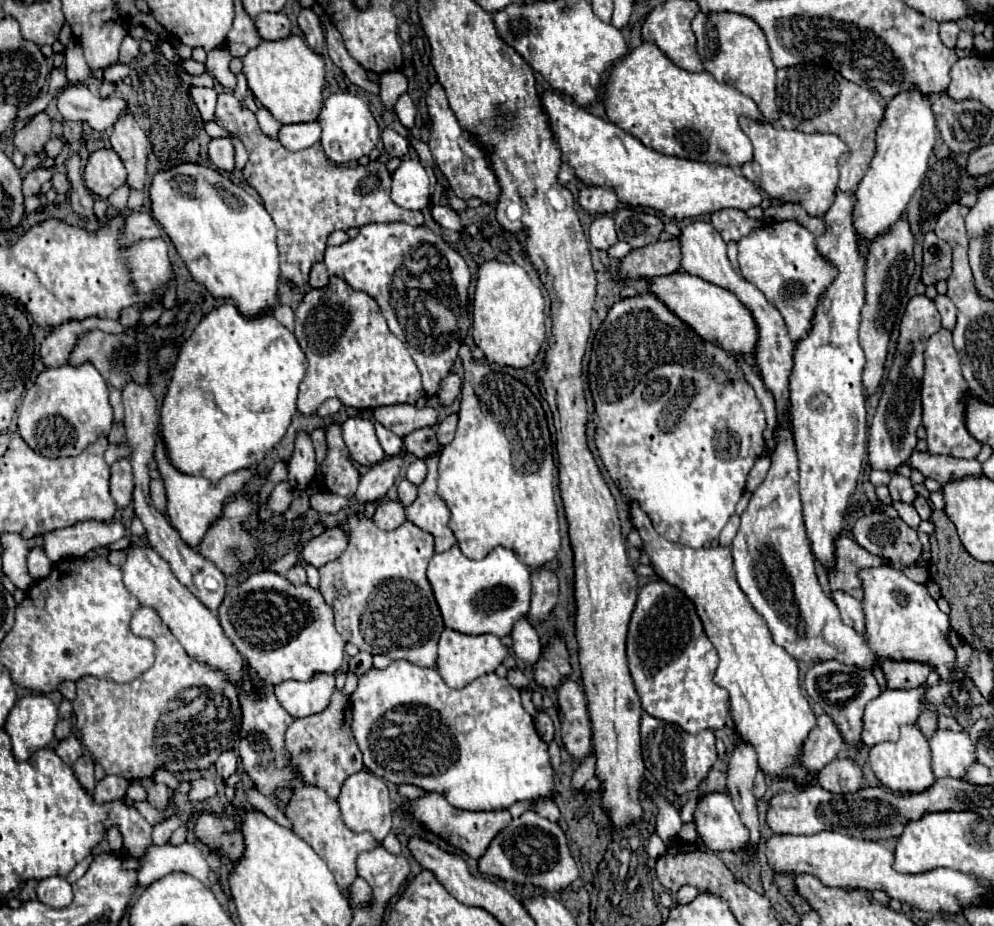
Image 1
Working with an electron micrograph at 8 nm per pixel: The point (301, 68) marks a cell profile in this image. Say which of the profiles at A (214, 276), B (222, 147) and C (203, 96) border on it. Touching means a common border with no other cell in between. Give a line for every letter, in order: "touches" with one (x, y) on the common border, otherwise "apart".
A: apart
B: apart
C: apart

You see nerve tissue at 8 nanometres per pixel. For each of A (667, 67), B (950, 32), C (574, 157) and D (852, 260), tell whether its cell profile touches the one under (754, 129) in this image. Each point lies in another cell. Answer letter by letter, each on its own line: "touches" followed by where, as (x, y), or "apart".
A: touches (748, 136)
B: apart
C: touches (751, 182)
D: touches (831, 204)

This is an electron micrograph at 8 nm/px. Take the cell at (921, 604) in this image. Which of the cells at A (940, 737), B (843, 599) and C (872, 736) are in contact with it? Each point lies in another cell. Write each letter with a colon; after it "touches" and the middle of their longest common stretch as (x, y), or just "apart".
A: apart
B: touches (864, 618)
C: touches (936, 672)

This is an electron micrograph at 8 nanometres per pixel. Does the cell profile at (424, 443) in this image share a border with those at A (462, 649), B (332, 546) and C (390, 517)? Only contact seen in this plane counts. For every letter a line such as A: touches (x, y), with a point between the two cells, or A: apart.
A: apart
B: apart
C: apart

